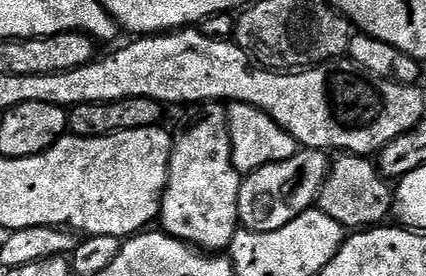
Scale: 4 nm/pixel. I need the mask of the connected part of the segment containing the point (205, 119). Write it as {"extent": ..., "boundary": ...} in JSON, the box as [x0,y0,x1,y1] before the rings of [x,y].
{"extent":[160,103,243,250],"boundary":[[[221,103],[207,104],[179,136],[173,137],[170,173],[162,195],[160,228],[168,236],[202,250],[229,249],[240,223],[237,200],[243,177],[234,168],[228,112]]]}

